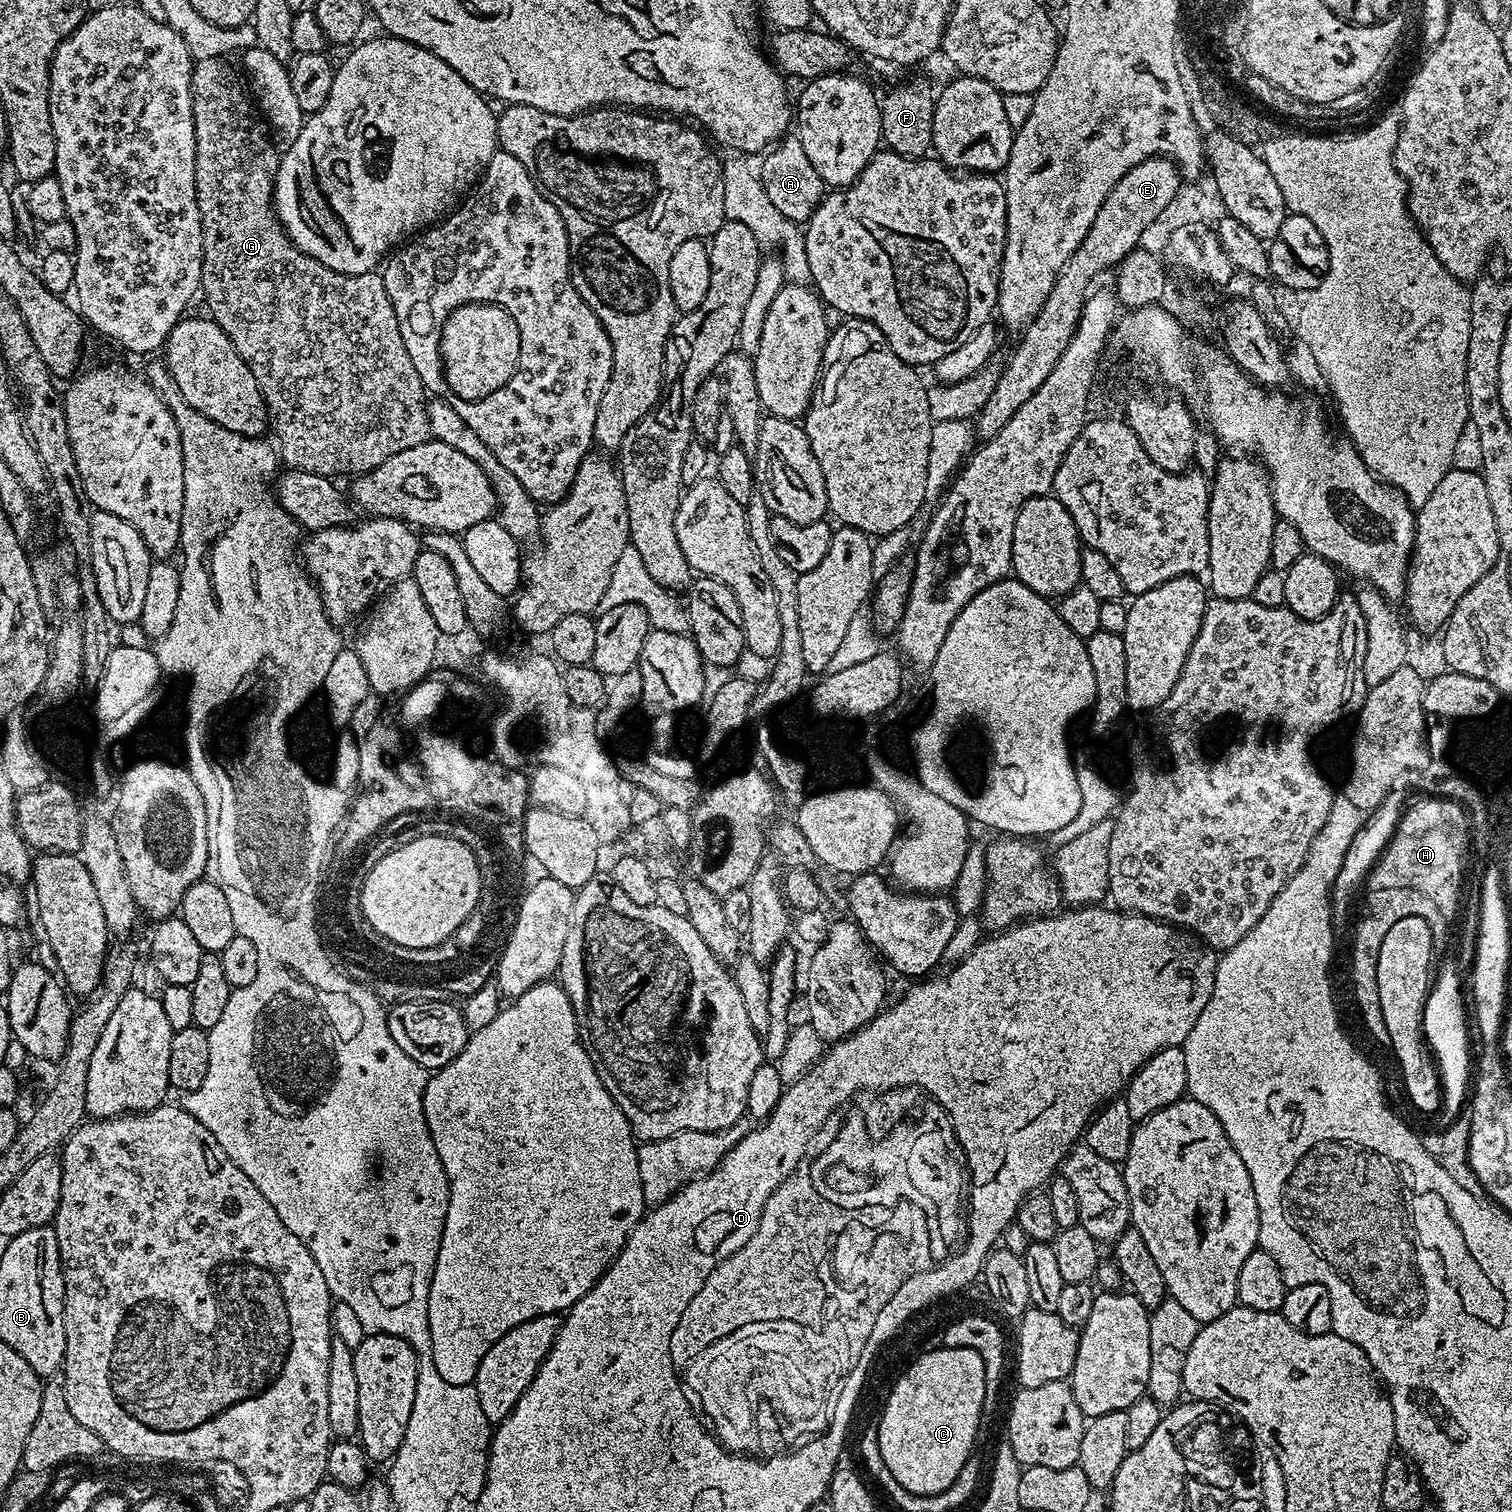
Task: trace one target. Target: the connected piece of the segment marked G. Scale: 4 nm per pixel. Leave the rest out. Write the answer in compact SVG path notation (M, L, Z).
M215 56L196 60L192 70L192 105L196 122L196 201L202 222L204 235L204 279L203 291L208 291L208 308L211 319L234 342L238 354L250 366L250 374L258 382L260 392L264 395L264 403L268 405L268 413L274 417L274 432L280 439L278 456L284 460L289 469L306 471L331 478L339 478L349 468L352 474L373 472L394 454L402 450L410 450L414 446L424 444L432 435L431 424L428 421L429 397L422 378L418 378L418 370L414 370L414 362L410 362L410 354L406 354L406 342L402 342L402 330L398 326L398 318L390 298L386 294L383 275L373 270L366 274L351 276L338 270L330 270L313 256L296 248L288 231L284 229L276 214L274 197L276 195L276 180L279 178L281 149L274 143L270 129L262 119L249 89L236 77L232 69L231 59Z

